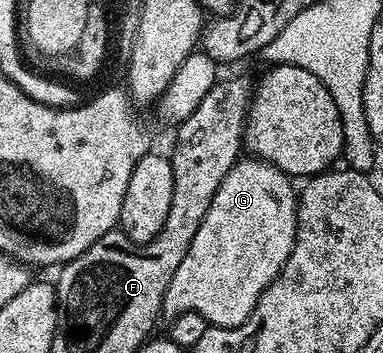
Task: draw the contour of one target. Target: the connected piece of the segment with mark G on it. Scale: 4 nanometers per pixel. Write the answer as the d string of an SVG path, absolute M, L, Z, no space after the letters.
M240 159L230 168L228 175L224 175L224 183L220 183L216 195L212 195L212 203L208 207L208 211L204 215L204 219L200 223L196 235L192 235L192 243L188 247L184 259L180 259L180 267L176 267L176 275L172 275L172 283L168 283L168 291L164 291L162 313L167 318L184 315L184 311L196 311L196 315L204 315L207 326L217 327L219 329L235 329L240 323L244 323L244 319L248 319L248 315L252 315L252 311L258 306L258 300L262 292L282 272L288 255L292 255L294 241L298 238L298 199L296 196L296 185L295 189L294 185L295 182L291 178L280 172L275 165L269 165L266 161Z

